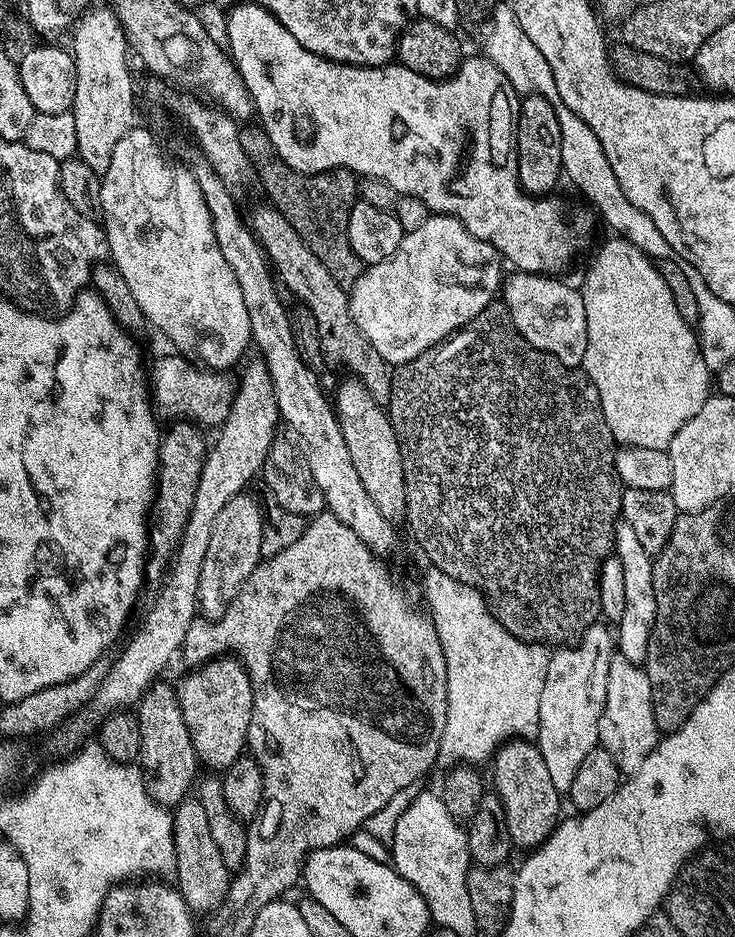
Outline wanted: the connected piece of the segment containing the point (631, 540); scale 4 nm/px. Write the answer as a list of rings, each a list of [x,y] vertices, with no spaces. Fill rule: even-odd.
[[[623,522],[616,525],[616,543],[614,555],[622,562],[622,570],[626,581],[626,610],[622,614],[619,624],[614,628],[614,644],[619,655],[625,656],[630,662],[643,665],[648,660],[648,643],[654,632],[654,618],[656,617],[656,599],[652,585],[652,562],[646,550],[642,550],[634,530]]]

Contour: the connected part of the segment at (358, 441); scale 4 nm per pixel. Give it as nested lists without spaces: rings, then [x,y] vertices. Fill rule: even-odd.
[[[359,378],[347,379],[336,388],[334,407],[342,438],[346,438],[346,450],[350,450],[350,462],[354,462],[354,470],[358,470],[358,478],[362,478],[362,486],[366,486],[366,494],[370,494],[374,506],[382,510],[387,520],[403,521],[408,511],[406,478],[402,450],[398,446],[392,420],[385,405],[379,404],[372,397],[371,390]]]

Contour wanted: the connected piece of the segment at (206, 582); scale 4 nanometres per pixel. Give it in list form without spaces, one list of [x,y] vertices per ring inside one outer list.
[[[249,494],[230,498],[222,506],[218,518],[214,518],[214,534],[210,534],[210,547],[202,562],[202,574],[198,582],[198,612],[205,620],[214,621],[230,606],[230,602],[242,590],[246,578],[254,574],[261,562],[262,530],[264,529],[264,512],[262,504]]]

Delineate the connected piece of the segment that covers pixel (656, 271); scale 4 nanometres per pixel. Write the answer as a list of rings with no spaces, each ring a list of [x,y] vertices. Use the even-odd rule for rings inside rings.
[[[617,234],[609,235],[609,237],[609,240],[597,252],[596,258],[588,268],[588,273],[584,276],[584,284],[582,283],[584,305],[586,306],[586,354],[584,355],[582,371],[585,376],[592,379],[598,390],[598,398],[602,402],[602,414],[606,418],[606,426],[610,426],[610,434],[617,445],[630,448],[646,446],[646,450],[666,450],[670,446],[674,434],[678,434],[678,430],[682,430],[682,426],[686,426],[686,422],[690,422],[690,418],[694,418],[694,414],[698,414],[698,410],[702,410],[702,406],[708,401],[710,373],[700,353],[697,333],[694,331],[693,325],[685,322],[682,314],[678,314],[678,306],[674,306],[674,294],[670,294],[670,286],[666,286],[666,278],[662,278],[659,267],[634,242],[630,242]]]

